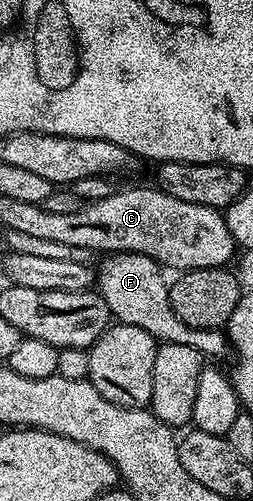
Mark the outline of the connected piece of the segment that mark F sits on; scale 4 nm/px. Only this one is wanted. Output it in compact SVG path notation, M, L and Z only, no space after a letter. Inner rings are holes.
M140 252L112 254L101 260L104 261L100 264L100 272L98 268L98 291L106 302L113 321L138 326L138 330L146 330L146 334L150 334L160 344L190 346L212 362L220 362L216 360L224 360L228 355L229 359L233 355L234 345L228 339L227 331L219 328L195 328L178 318L170 302L169 281L164 281L165 269L155 260Z

